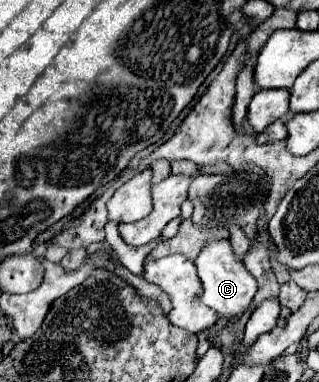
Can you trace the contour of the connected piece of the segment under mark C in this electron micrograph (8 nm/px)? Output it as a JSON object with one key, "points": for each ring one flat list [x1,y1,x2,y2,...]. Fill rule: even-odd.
{"points":[[216,240,212,244,206,244,206,248,202,248,202,252,196,258,196,268,198,268,198,276,202,280,202,286,204,286,202,302,208,308,216,310,218,316,236,318,248,308,248,304,252,302,252,298,256,294,256,280,246,270,242,260,234,254,228,240]]}

